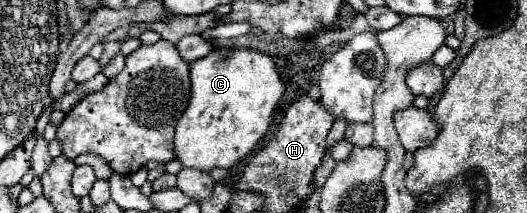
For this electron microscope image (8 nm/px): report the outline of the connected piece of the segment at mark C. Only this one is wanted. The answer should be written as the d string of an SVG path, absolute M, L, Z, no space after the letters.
M248 47L212 49L206 57L190 65L190 75L192 75L192 97L182 119L176 125L174 135L176 157L182 161L184 167L194 167L200 171L210 171L214 167L230 169L240 159L244 159L254 149L254 145L266 135L272 123L274 109L280 97L284 95L282 77L276 69L272 55Z

